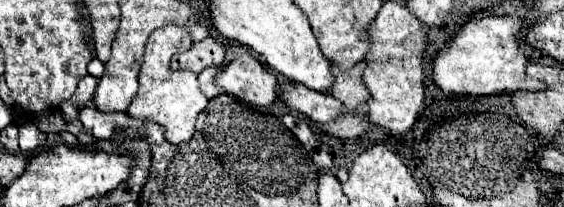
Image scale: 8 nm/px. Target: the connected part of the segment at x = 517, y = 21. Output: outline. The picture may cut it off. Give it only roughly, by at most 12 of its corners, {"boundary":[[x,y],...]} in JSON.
{"boundary":[[516,16],[466,22],[434,60],[446,94],[546,88]]}

